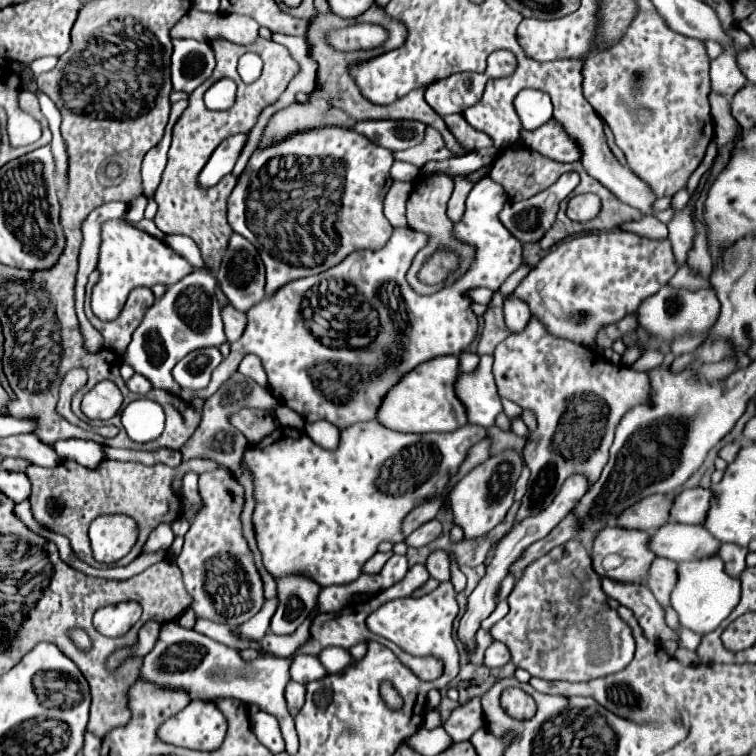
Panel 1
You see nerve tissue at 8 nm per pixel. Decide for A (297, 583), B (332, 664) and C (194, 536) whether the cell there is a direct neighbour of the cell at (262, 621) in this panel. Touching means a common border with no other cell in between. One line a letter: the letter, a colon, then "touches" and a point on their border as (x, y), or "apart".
A: touches (274, 612)
B: apart
C: touches (252, 616)

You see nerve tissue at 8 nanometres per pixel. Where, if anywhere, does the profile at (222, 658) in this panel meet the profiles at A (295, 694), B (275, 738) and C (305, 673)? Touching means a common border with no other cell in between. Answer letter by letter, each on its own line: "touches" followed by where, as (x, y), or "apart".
A: touches (286, 700)
B: touches (278, 725)
C: touches (288, 669)

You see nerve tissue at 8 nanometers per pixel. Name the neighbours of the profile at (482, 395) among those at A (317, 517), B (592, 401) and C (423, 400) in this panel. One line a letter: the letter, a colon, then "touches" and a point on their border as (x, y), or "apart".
A: touches (477, 424)
B: touches (494, 378)
C: touches (459, 399)

